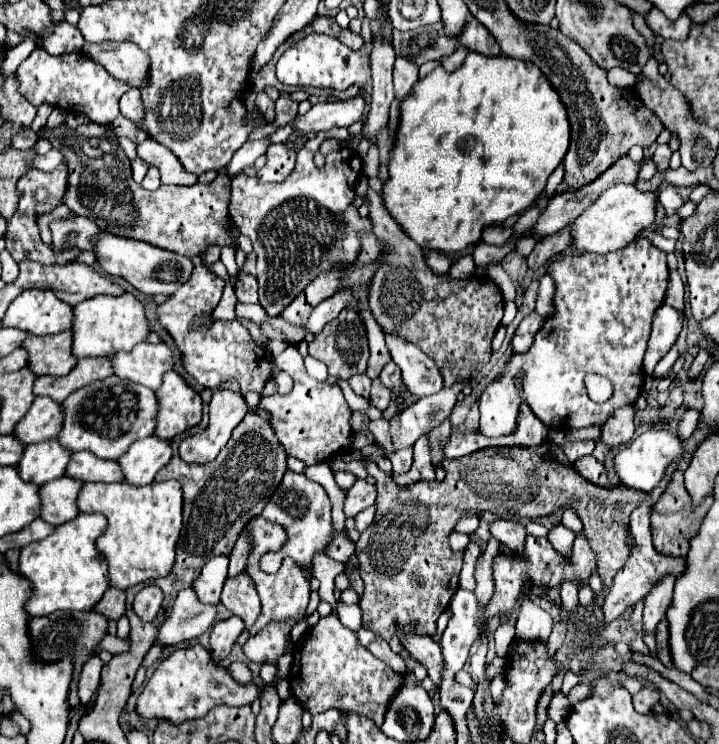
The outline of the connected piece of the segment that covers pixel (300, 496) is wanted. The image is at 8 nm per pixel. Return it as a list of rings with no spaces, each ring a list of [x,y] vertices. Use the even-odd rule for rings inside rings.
[[[292,470],[284,472],[284,478],[276,492],[272,494],[270,502],[264,506],[262,516],[270,522],[282,524],[288,532],[288,544],[283,546],[280,552],[270,553],[267,556],[267,566],[263,567],[263,556],[260,560],[260,568],[266,573],[276,573],[281,566],[284,557],[292,556],[292,560],[298,560],[302,568],[312,570],[312,556],[316,552],[324,552],[326,542],[332,534],[332,520],[330,520],[330,500],[324,488],[312,480],[308,480],[304,474],[296,474]]]

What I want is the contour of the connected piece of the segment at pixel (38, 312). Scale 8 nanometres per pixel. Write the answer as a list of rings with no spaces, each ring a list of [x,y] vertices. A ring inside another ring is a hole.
[[[24,290],[6,310],[4,328],[18,328],[34,336],[58,334],[72,328],[72,308],[48,290]]]

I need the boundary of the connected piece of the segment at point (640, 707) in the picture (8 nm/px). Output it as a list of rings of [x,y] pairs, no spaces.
[[[644,684],[642,690],[636,692],[636,694],[632,696],[632,702],[634,702],[636,712],[640,712],[640,714],[648,714],[648,712],[652,710],[652,706],[658,702],[658,696],[660,696],[658,690],[654,690],[652,686]]]

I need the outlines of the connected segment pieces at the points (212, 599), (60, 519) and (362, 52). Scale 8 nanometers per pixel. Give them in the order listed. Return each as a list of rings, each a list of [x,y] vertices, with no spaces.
[[[212,558],[206,562],[198,578],[192,582],[192,590],[196,592],[198,600],[202,604],[220,604],[220,592],[226,582],[226,572],[228,572],[228,558]]]
[[[66,476],[40,486],[40,518],[52,526],[60,526],[76,518],[76,496],[80,488],[80,480]]]
[[[306,36],[300,42],[296,42],[296,46],[288,48],[282,58],[276,64],[276,76],[282,84],[286,86],[312,86],[312,88],[332,88],[332,90],[346,90],[350,84],[356,84],[359,81],[364,90],[372,87],[372,77],[370,70],[370,48],[372,44],[360,48],[358,51],[350,50],[348,46],[344,46],[340,40],[332,38],[332,36]]]

